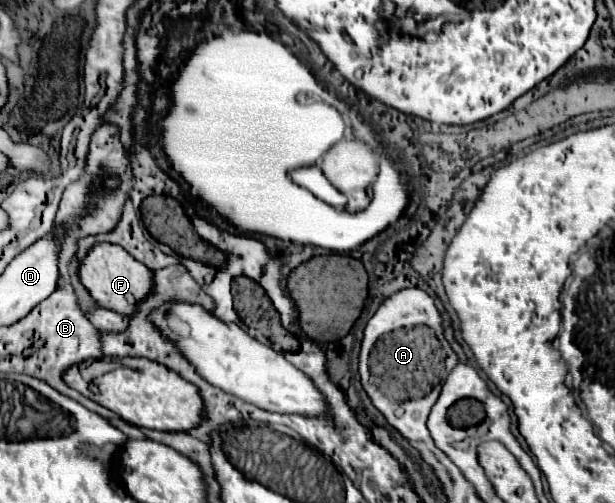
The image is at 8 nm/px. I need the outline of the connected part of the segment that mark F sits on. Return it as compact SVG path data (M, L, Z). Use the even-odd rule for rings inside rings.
M97 243L81 263L79 275L81 283L87 287L87 291L101 307L117 311L125 317L135 315L135 303L145 301L151 295L153 287L153 271L137 259L133 259L121 245L111 243Z

